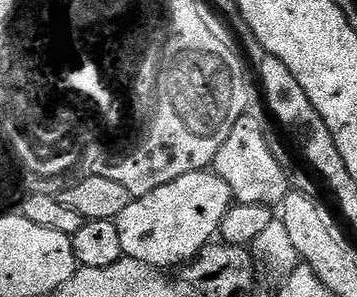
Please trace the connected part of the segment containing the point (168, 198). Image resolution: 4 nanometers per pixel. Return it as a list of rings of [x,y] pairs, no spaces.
[[[215,170],[195,171],[186,173],[186,177],[177,177],[175,181],[154,189],[154,193],[146,193],[146,197],[133,199],[115,219],[124,254],[127,258],[142,261],[153,269],[168,269],[164,267],[176,267],[179,263],[187,264],[219,236],[222,217],[226,217],[233,202],[230,187],[226,185],[226,181],[222,181],[222,177],[216,175]]]

